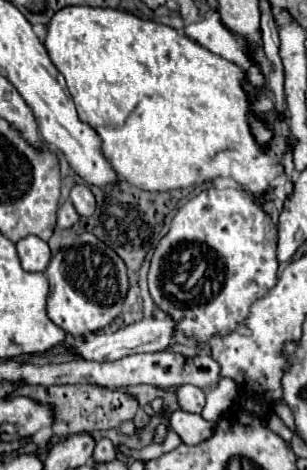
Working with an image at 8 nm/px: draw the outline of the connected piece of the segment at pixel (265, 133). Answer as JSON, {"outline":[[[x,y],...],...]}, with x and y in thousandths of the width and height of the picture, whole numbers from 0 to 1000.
{"outline":[[[818,249],[818,270],[824,270],[824,287],[831,287],[837,304],[850,313],[863,313],[876,304],[876,296],[889,291],[889,279],[863,262],[850,262],[837,249]]]}

